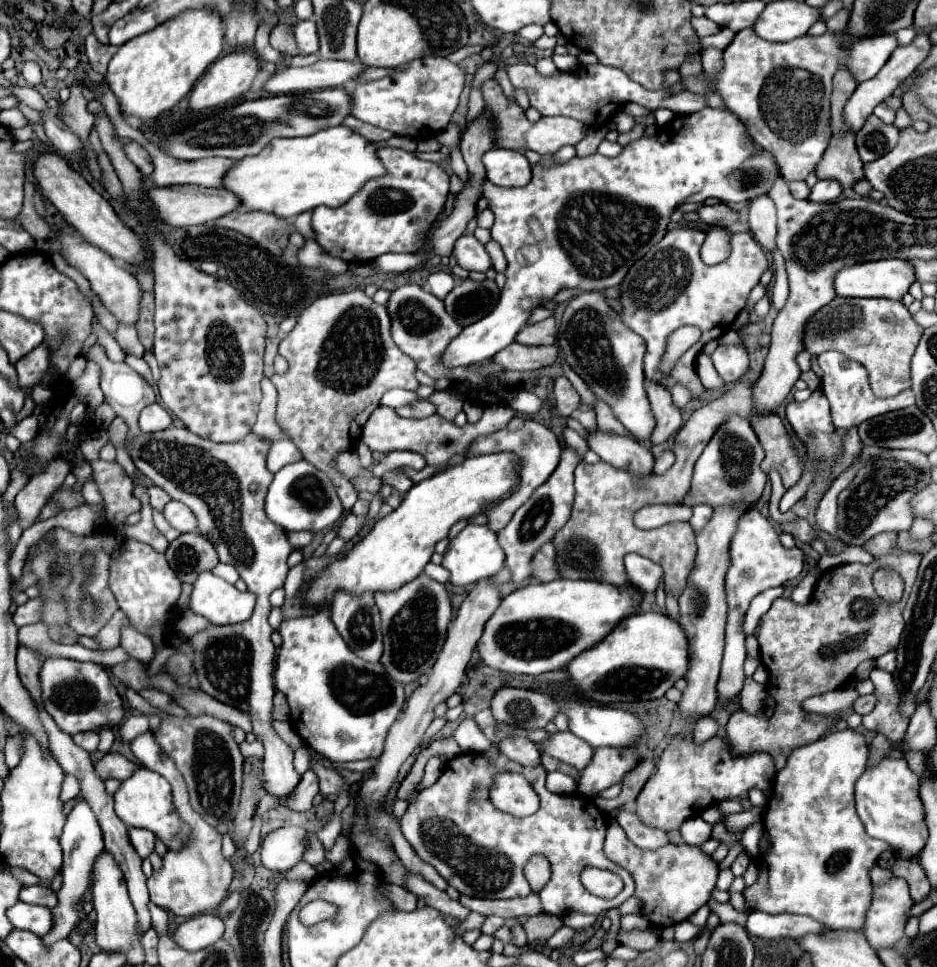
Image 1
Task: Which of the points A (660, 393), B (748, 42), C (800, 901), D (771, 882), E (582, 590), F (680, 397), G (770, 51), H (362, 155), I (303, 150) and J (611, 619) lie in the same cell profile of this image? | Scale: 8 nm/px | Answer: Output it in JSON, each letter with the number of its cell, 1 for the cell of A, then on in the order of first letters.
{"A":1,"B":2,"C":3,"D":3,"E":4,"F":5,"G":2,"H":6,"I":6,"J":4}

